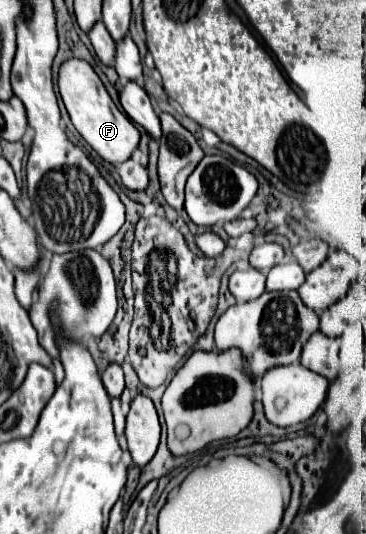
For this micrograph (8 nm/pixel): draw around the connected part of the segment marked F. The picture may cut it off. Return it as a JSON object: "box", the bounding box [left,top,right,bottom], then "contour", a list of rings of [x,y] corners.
{"box":[58,58,140,166],"contour":[[[68,58],[58,70],[58,88],[74,128],[92,146],[92,150],[96,150],[104,160],[114,166],[122,160],[128,160],[132,150],[140,142],[140,132],[136,130],[134,122],[112,102],[94,68],[86,60]]]}

